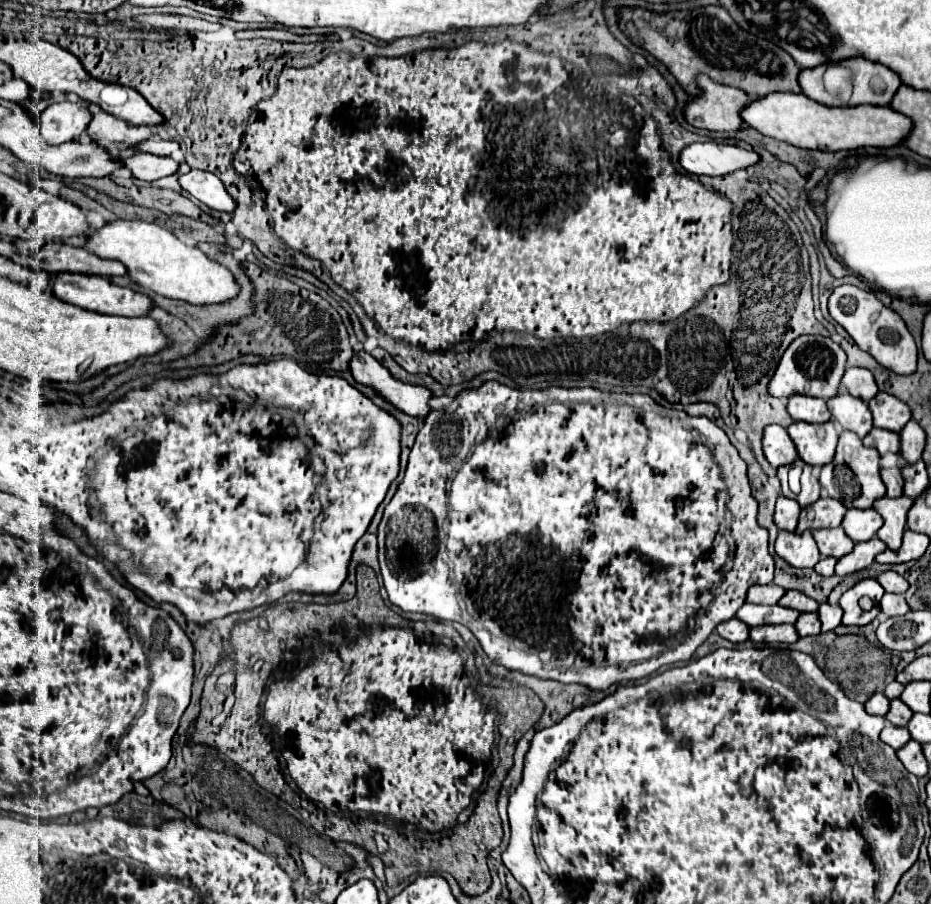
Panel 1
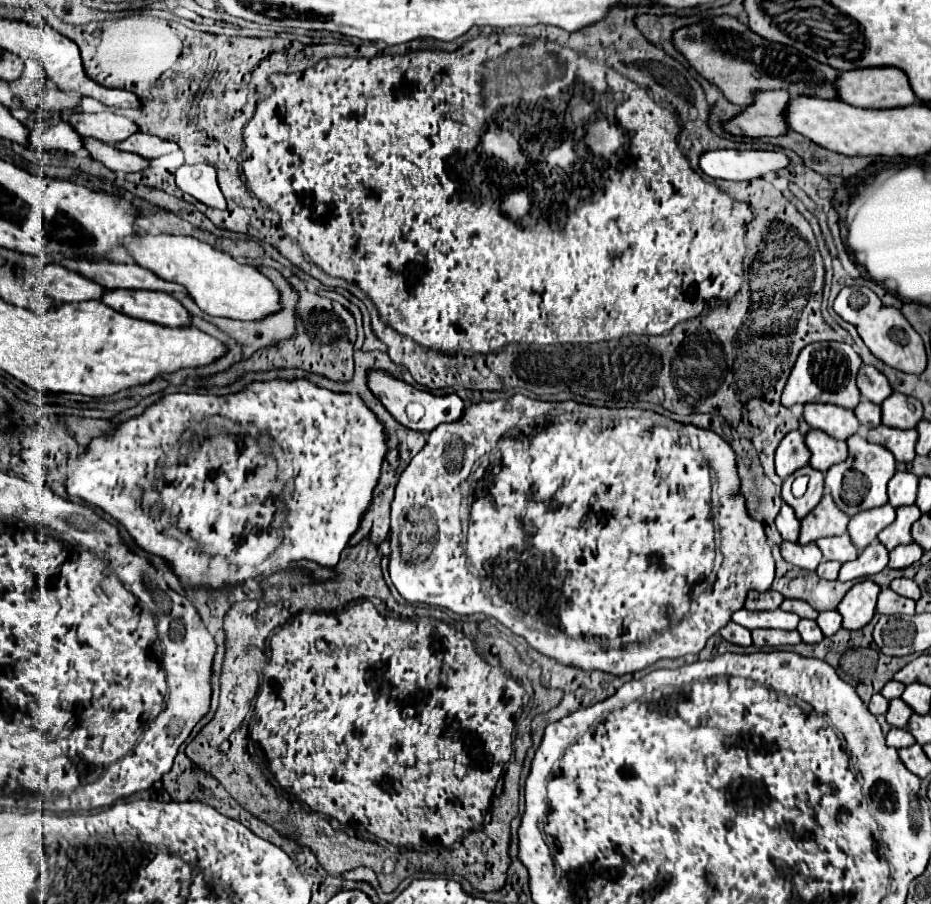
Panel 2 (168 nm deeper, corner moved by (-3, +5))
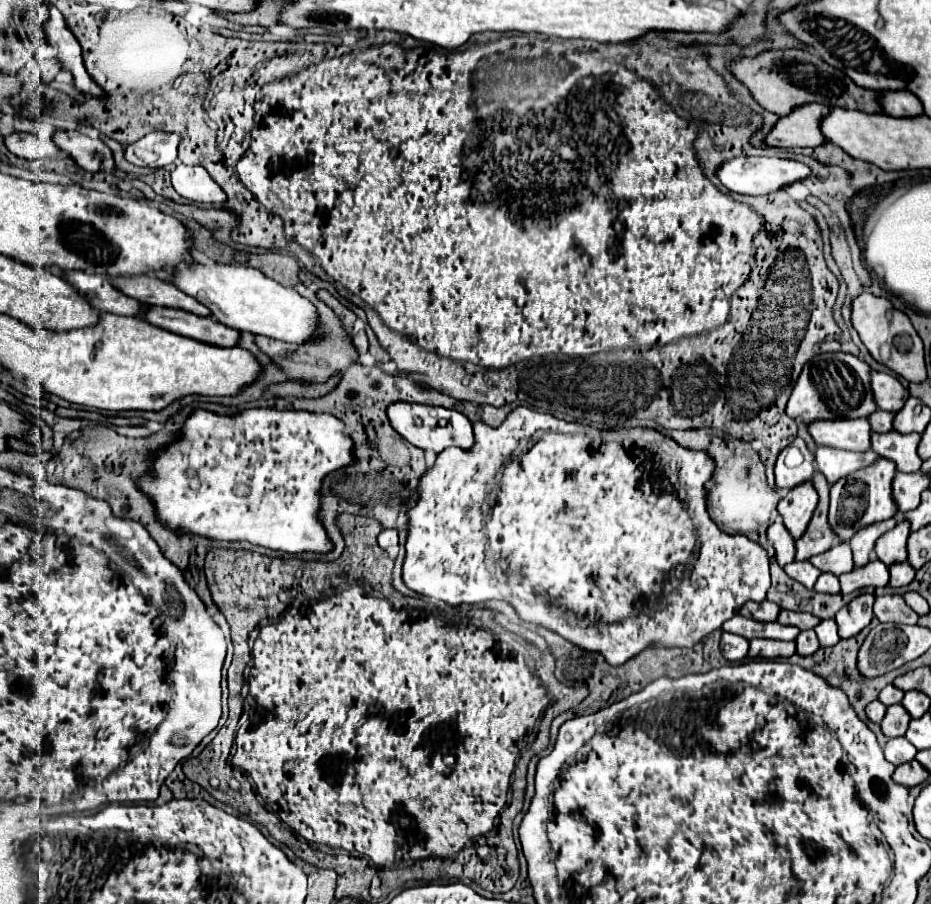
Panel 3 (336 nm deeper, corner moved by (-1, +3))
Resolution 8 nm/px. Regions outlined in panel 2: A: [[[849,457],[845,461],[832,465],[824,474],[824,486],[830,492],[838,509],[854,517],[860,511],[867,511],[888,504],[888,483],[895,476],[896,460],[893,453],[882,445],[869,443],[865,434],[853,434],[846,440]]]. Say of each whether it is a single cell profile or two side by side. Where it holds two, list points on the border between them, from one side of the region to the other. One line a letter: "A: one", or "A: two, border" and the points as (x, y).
A: one

